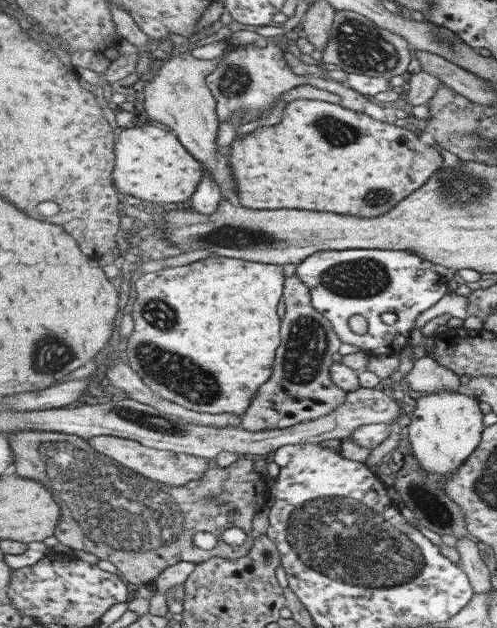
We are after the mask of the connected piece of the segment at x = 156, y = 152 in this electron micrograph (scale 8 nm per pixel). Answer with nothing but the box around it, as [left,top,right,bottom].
[114,127,202,203]

